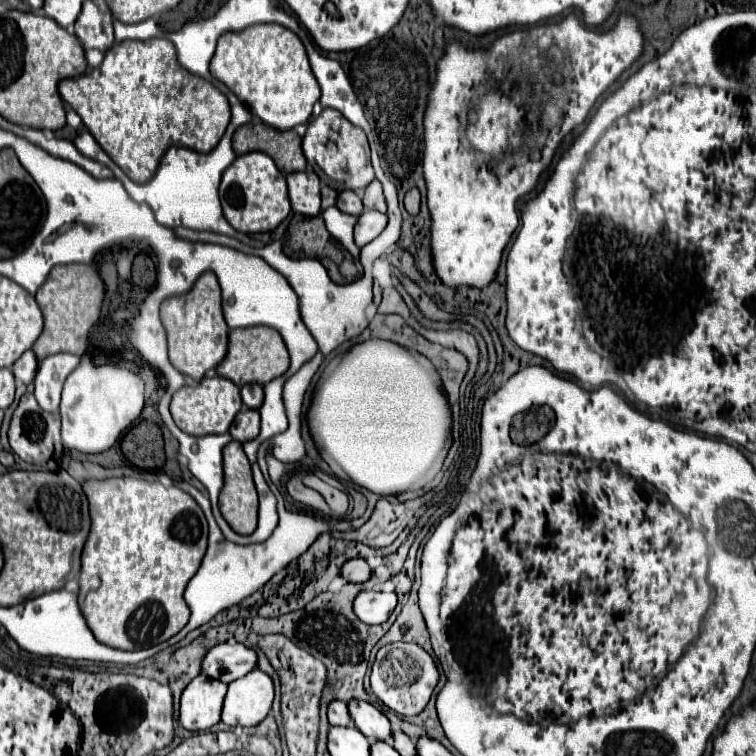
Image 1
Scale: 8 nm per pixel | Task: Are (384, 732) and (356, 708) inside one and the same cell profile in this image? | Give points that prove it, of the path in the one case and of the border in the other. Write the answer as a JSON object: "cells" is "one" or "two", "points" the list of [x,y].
{"cells":"one","points":[[368,719]]}

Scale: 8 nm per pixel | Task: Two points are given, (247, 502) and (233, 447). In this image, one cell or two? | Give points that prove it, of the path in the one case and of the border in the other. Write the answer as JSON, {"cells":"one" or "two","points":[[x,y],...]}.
{"cells":"one","points":[[244,474]]}

